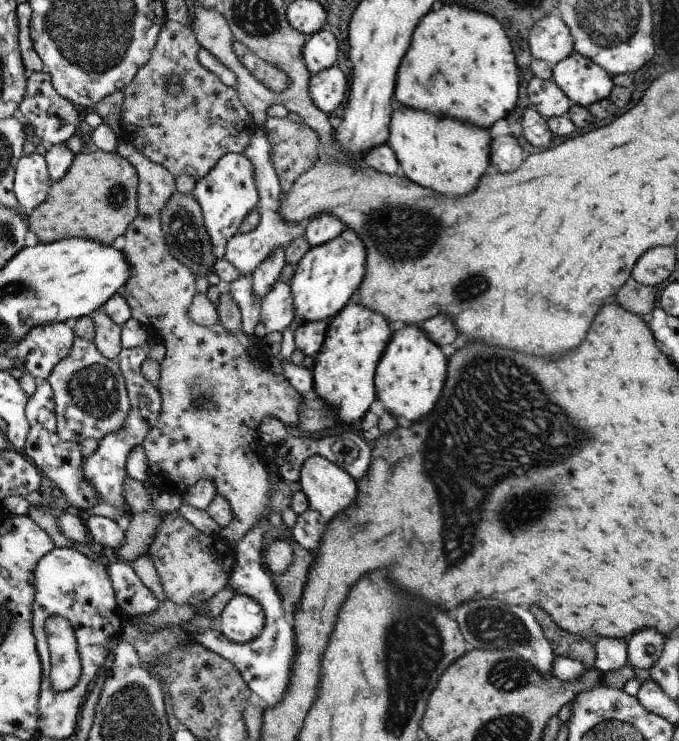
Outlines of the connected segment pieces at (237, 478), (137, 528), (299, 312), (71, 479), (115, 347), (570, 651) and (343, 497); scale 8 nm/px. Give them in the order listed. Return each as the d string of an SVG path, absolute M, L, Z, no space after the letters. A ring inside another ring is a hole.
M119 140L117 153L137 167L141 181L140 213L137 221L123 234L124 247L120 249L128 256L132 276L119 292L130 305L131 316L144 327L152 326L160 335L160 343L166 348L166 356L160 360L158 389L162 396L162 412L142 444L148 458L149 480L160 493L181 496L196 482L212 480L217 494L224 496L230 503L233 516L230 523L221 527L218 536L235 546L262 518L269 517L273 512L281 513L284 508L291 506L293 492L290 490L289 482L284 482L281 478L274 484L270 478L266 454L258 438L258 428L266 417L276 417L286 426L298 428L305 396L300 394L283 374L274 374L272 370L260 366L258 357L267 352L263 338L252 334L248 336L244 330L230 332L221 322L205 327L188 316L188 308L194 300L194 294L197 293L195 274L170 254L160 220L162 208L172 198L172 194L176 194L175 176L164 166L154 164L127 141Z
M126 476L123 484L125 502L132 508L132 518L124 524L125 544L117 550L121 562L131 563L147 554L154 540L156 528L162 524L163 513L152 504L155 497L148 496L144 483Z
M344 228L338 238L311 249L295 266L290 281L297 323L327 320L336 316L347 304L366 274L366 246L364 240L350 228Z
M47 380L38 381L36 392L30 398L26 408L31 425L24 452L37 468L44 472L52 482L55 482L57 492L68 504L69 510L80 515L95 505L102 503L102 500L98 500L98 494L96 494L98 490L94 490L94 486L90 486L90 482L86 482L86 478L84 478L84 472L82 472L84 456L80 454L78 442L65 439L57 433L55 408L52 387Z
M98 312L92 318L95 330L94 342L98 350L108 359L116 360L121 353L121 325L118 325L108 314Z
M532 606L530 612L536 616L538 624L542 627L546 640L552 645L556 656L565 656L582 662L585 669L595 671L595 646L594 642L583 639L572 633L558 628L554 620L538 606Z
M311 456L304 462L300 474L301 490L306 494L309 505L306 512L297 517L296 524L291 528L294 540L307 551L316 552L328 524L342 512L346 512L358 498L358 485L356 480L346 474L342 468L332 464L321 456Z

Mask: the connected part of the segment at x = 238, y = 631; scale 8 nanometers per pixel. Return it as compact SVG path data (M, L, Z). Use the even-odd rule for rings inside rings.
M235 594L221 612L216 627L226 640L244 644L260 636L264 625L263 606L252 597Z

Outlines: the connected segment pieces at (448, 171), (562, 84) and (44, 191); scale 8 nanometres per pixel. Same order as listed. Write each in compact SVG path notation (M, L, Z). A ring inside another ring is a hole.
M410 108L393 110L386 143L390 144L398 164L412 182L446 196L462 196L476 190L490 164L488 130Z
M572 51L564 60L553 65L552 80L571 103L583 107L608 98L614 87L612 77L589 58Z
M34 151L18 161L13 189L18 204L26 210L26 214L30 214L47 199L52 180L44 155Z

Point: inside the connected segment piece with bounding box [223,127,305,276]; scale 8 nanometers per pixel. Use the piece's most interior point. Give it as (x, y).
(245, 251)

